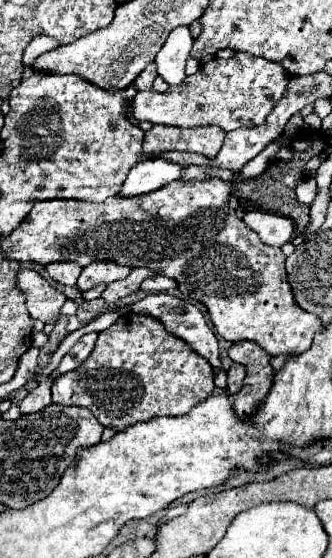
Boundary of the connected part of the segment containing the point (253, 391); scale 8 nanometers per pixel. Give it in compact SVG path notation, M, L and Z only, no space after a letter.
M237 342L229 348L229 358L245 366L247 374L243 388L233 396L233 412L239 420L251 420L273 386L275 370L271 368L271 356L255 342Z

